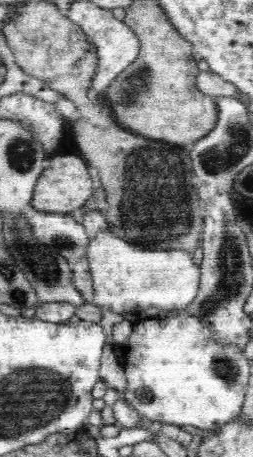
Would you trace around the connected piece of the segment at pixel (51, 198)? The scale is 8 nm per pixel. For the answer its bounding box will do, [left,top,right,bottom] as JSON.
[31,153,94,213]

